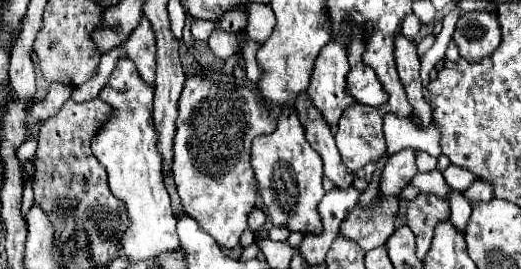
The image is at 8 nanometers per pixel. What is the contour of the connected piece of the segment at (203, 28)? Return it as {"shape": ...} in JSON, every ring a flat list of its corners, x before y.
{"shape":[[193,18,193,26,191,26,191,34,195,36,195,40,207,40,209,32,217,26,217,22,209,22,209,20,197,20]]}

